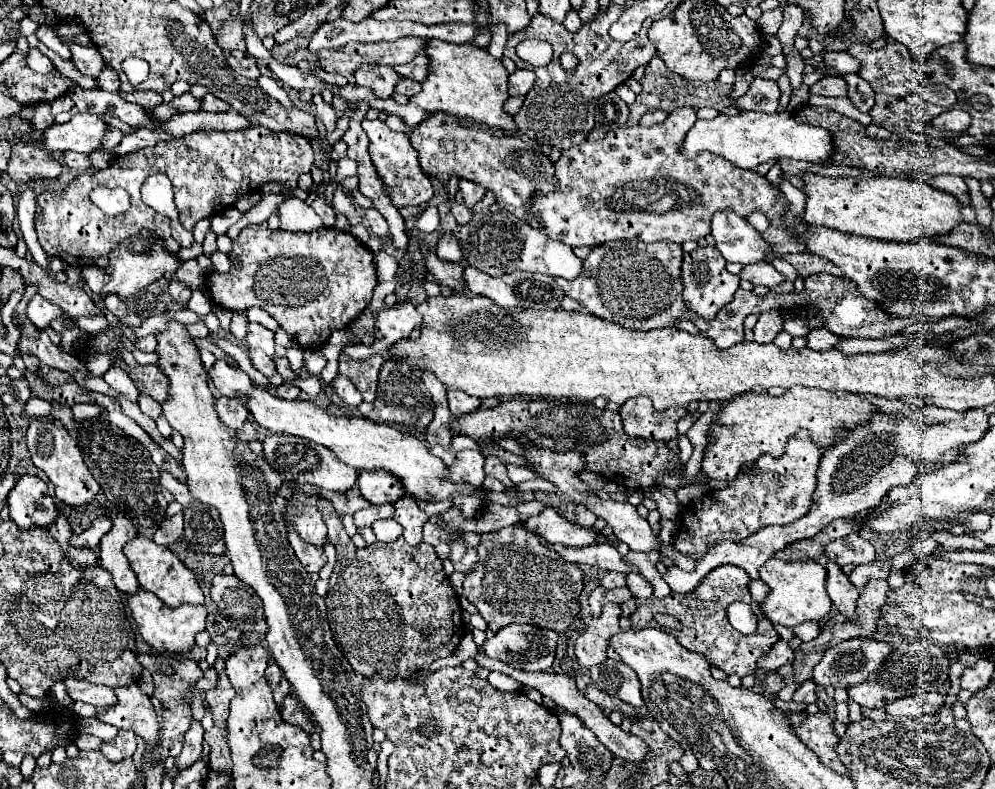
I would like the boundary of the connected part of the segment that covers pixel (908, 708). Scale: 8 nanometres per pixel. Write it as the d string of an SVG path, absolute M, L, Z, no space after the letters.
M923 693L915 697L901 697L897 701L889 701L889 705L883 707L883 711L889 717L903 717L903 715L923 715L923 713L933 713L935 709L943 707L945 697L939 693Z

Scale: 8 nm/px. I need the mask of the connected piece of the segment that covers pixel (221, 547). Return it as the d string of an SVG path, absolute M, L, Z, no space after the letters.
M163 471L161 473L161 485L179 501L185 509L185 537L193 547L201 553L209 555L225 555L225 539L223 539L223 529L221 529L221 519L217 509L203 505L191 497L187 485L179 483L171 473Z

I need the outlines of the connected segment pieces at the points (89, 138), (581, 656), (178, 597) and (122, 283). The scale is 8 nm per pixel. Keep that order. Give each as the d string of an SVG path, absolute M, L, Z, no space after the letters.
M89 113L73 115L69 123L57 125L53 123L43 131L41 145L47 151L77 151L89 155L91 151L99 149L101 137L105 135L107 125Z
M607 603L599 619L593 619L583 631L583 635L575 641L575 657L583 667L593 667L607 659L607 641L621 631L619 617L621 605Z
M137 535L135 539L131 539L125 547L123 547L123 553L127 555L129 563L131 563L131 569L135 571L137 575L137 581L139 585L145 589L145 591L151 591L155 593L165 605L169 607L179 607L183 603L189 603L189 605L201 605L203 603L203 591L193 575L193 571L189 571L167 547L163 545L157 545L153 539L149 537L143 537L143 535Z
M157 239L151 241L151 251L149 253L131 253L127 249L127 245L121 243L119 249L109 253L109 265L105 267L105 273L109 275L109 283L103 287L101 297L107 297L109 293L115 293L117 297L121 297L125 301L127 297L133 297L137 291L141 291L147 285L161 279L165 273L175 273L179 269L179 265L181 265L181 261L177 259L177 255L165 251L163 243L157 241Z

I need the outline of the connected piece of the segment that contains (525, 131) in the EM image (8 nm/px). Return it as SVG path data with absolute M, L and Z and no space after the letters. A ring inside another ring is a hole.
M609 5L607 15L601 17L597 15L595 21L585 23L581 27L581 31L577 33L569 33L561 23L553 23L549 21L549 17L543 15L535 15L531 19L531 27L527 27L525 31L519 31L515 35L509 35L507 45L505 45L505 57L513 59L517 65L523 65L525 61L521 61L515 53L517 43L521 43L527 37L537 37L537 39L547 39L553 45L553 61L547 67L535 69L531 65L523 65L533 69L533 73L537 75L533 89L527 93L521 111L515 115L515 125L521 131L521 135L529 137L531 141L537 141L541 145L553 145L559 149L569 149L573 145L579 145L581 141L587 139L589 131L595 126L595 106L597 97L613 91L615 87L623 85L637 67L647 65L653 55L655 55L655 47L651 47L647 33L641 31L641 35L635 41L629 43L617 43L609 37L609 27L621 17L621 13L625 11L625 5ZM569 51L577 57L577 67L573 71L573 75L567 75L567 71L563 69L559 57Z

